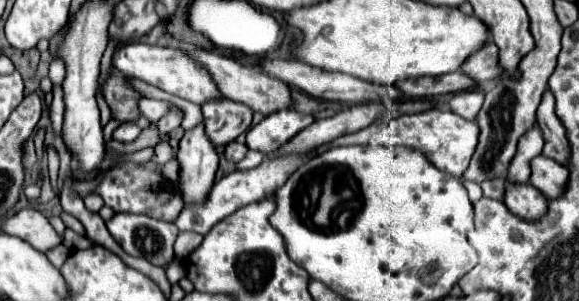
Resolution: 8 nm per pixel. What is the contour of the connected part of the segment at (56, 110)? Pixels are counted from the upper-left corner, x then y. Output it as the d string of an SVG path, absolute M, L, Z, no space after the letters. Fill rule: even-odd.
M62 87L52 89L52 93L54 93L54 101L52 101L52 107L50 107L50 119L52 119L52 129L54 129L54 135L60 135L60 131L62 131L62 119L64 119Z

